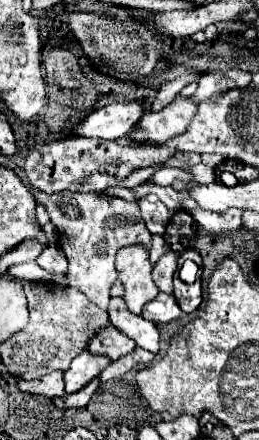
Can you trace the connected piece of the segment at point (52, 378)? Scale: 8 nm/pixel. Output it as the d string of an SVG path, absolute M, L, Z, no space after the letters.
M51 372L39 380L19 380L17 388L21 392L29 392L29 394L43 394L47 398L55 398L55 396L63 396L65 394L65 384L63 384L63 374L65 372Z

